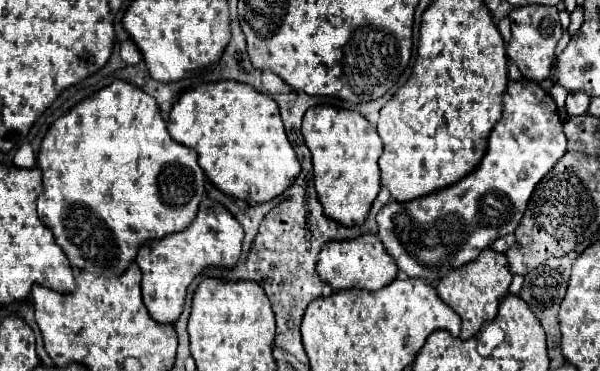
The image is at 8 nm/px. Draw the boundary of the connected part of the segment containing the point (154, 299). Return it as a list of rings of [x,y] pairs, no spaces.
[[[205,198],[199,204],[195,220],[185,230],[167,234],[159,240],[145,242],[137,252],[137,264],[143,272],[141,290],[149,314],[157,322],[173,324],[183,312],[185,292],[191,280],[207,266],[217,266],[217,264],[227,268],[235,266],[241,254],[241,242],[243,242],[241,224],[223,204],[209,198]]]

